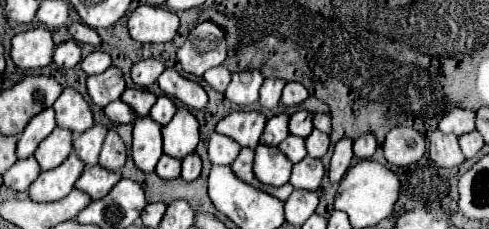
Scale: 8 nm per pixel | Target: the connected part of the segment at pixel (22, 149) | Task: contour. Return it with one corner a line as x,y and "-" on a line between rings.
45,109
41,111
41,115
35,115
29,125
25,127
19,143
17,143
17,159
25,159
31,157
35,153
35,149
39,147
39,143
57,127
55,123
55,111
53,109

